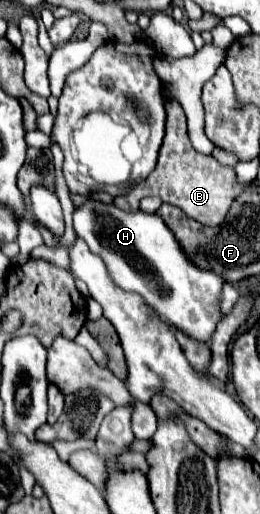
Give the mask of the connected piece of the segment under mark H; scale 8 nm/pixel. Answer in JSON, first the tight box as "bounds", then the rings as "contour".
{"bounds":[73,201,223,343],"contour":[[[89,201],[81,209],[75,209],[73,225],[77,237],[85,239],[89,249],[105,259],[111,277],[121,289],[139,293],[167,325],[181,329],[197,341],[209,343],[223,315],[219,309],[223,281],[215,273],[197,269],[181,253],[181,245],[177,245],[177,239],[169,233],[161,217],[143,211],[125,213],[115,205]]]}

